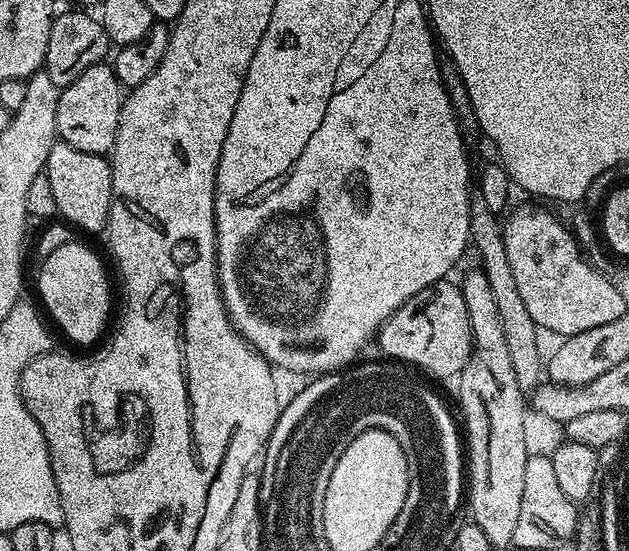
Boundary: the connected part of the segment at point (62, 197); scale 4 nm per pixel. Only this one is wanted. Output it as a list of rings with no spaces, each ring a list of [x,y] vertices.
[[[58,141],[50,149],[46,174],[54,192],[54,205],[63,222],[84,231],[103,232],[107,228],[112,208],[112,164],[105,156],[82,153],[82,149]]]

